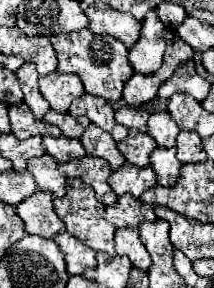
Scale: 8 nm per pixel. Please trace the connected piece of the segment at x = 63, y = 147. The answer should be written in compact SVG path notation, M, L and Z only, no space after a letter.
M44 136L44 148L50 156L54 156L58 162L70 162L70 160L78 160L82 158L86 152L82 148L82 142L80 140L74 140L74 138L66 138L66 136L58 136L58 138L52 138L52 136Z

